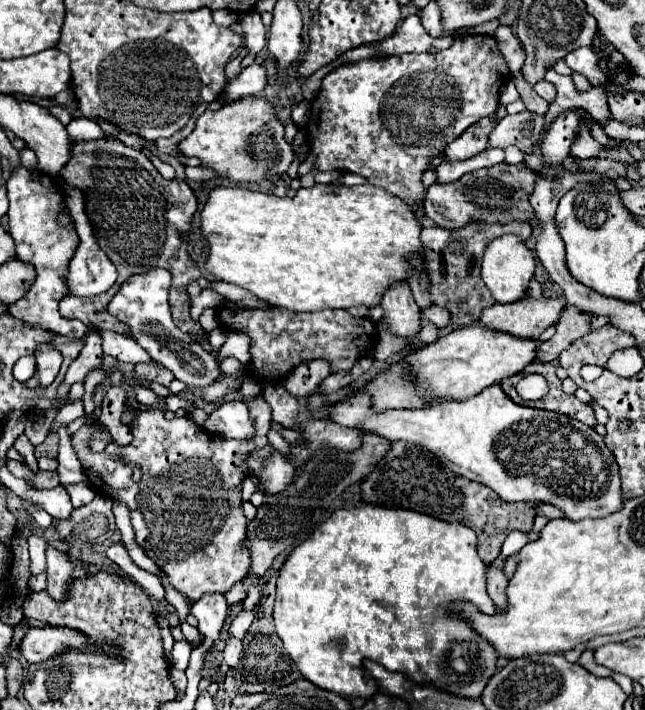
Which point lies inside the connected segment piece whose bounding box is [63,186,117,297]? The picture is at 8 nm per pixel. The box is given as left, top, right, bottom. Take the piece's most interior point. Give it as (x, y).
(90, 273)

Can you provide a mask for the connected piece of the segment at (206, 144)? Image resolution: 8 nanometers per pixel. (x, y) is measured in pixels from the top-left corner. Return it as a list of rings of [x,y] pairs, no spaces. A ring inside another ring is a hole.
[[[249,96],[225,104],[219,110],[207,110],[199,116],[195,130],[179,144],[185,156],[201,160],[203,168],[217,172],[221,180],[261,182],[269,176],[283,176],[293,162],[293,148],[283,138],[283,124],[277,120],[273,106],[261,96]]]

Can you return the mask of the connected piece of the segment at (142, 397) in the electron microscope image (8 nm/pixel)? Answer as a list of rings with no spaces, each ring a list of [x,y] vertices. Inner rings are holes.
[[[134,384],[133,389],[136,395],[136,400],[140,404],[150,406],[159,403],[161,400],[160,397],[156,396],[152,391],[140,384]]]

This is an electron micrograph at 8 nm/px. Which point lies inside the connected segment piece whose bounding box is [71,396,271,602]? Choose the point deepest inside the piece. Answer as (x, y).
(186, 511)

